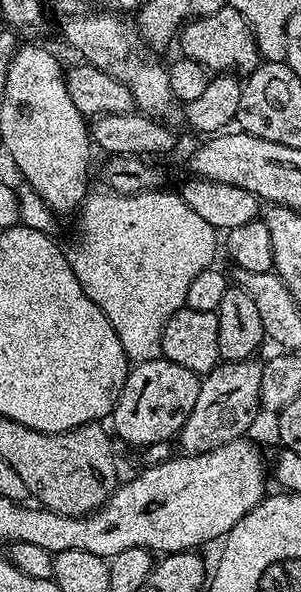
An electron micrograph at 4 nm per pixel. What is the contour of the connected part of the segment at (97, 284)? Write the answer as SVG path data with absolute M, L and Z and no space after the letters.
M161 188L146 193L101 192L91 192L80 206L78 245L68 249L70 266L76 279L80 279L80 287L84 287L84 295L112 323L112 331L116 331L127 358L134 363L157 361L162 357L162 336L168 319L185 306L192 279L215 264L214 252L220 249L220 237L177 192L162 193Z

